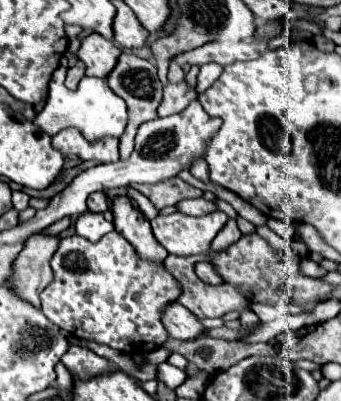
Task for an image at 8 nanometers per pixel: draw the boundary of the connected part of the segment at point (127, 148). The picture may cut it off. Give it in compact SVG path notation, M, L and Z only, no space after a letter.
M122 52L116 68L108 76L108 86L110 86L110 90L114 90L114 94L120 94L128 106L128 126L120 138L120 158L126 160L134 150L134 136L138 132L138 126L142 122L156 118L156 108L162 100L162 82L158 80L156 66L150 60L130 56L130 52Z

